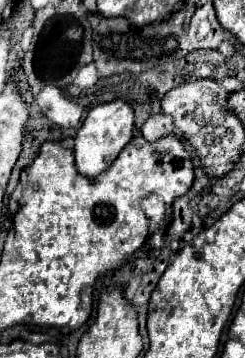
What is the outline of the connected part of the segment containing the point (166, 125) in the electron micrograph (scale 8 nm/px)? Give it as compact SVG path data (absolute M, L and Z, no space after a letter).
M163 112L149 116L145 120L143 128L141 128L141 136L145 140L149 140L149 142L157 140L157 138L163 138L163 136L167 136L171 132L173 132L173 120L171 120L171 116L167 116Z

